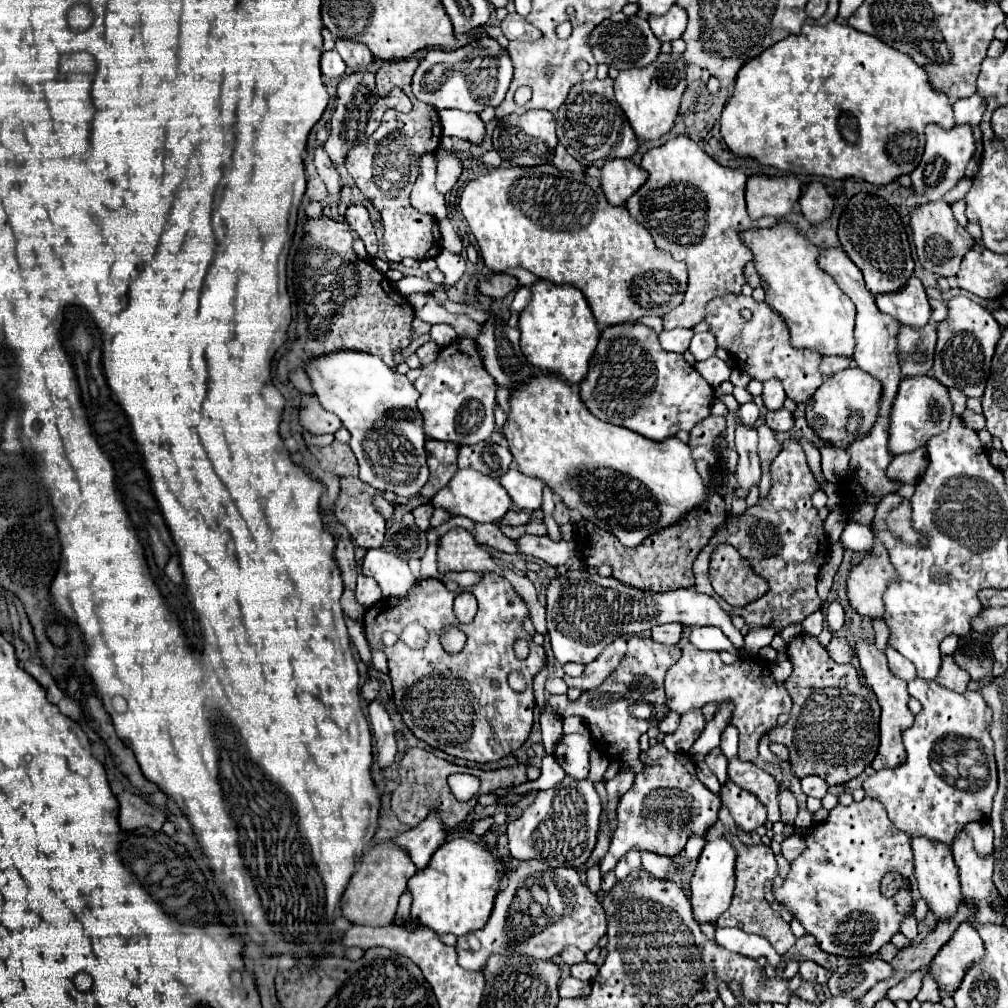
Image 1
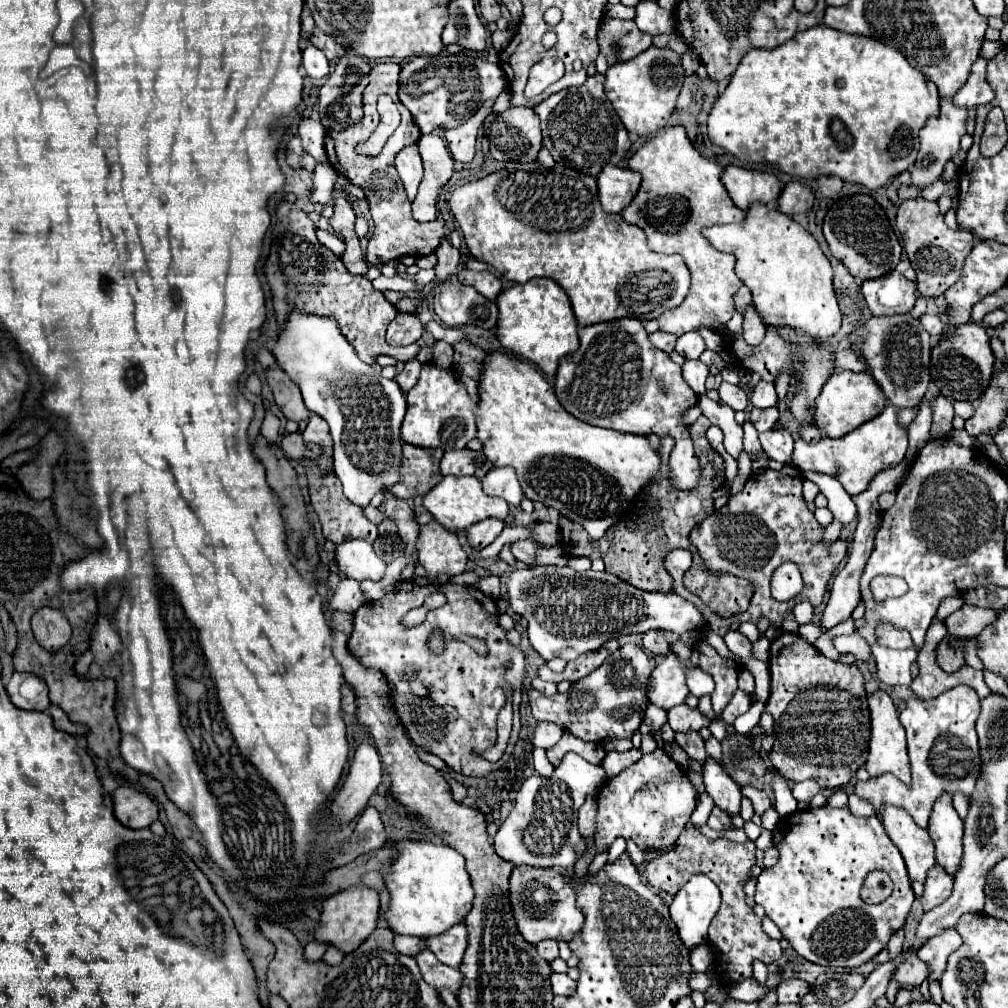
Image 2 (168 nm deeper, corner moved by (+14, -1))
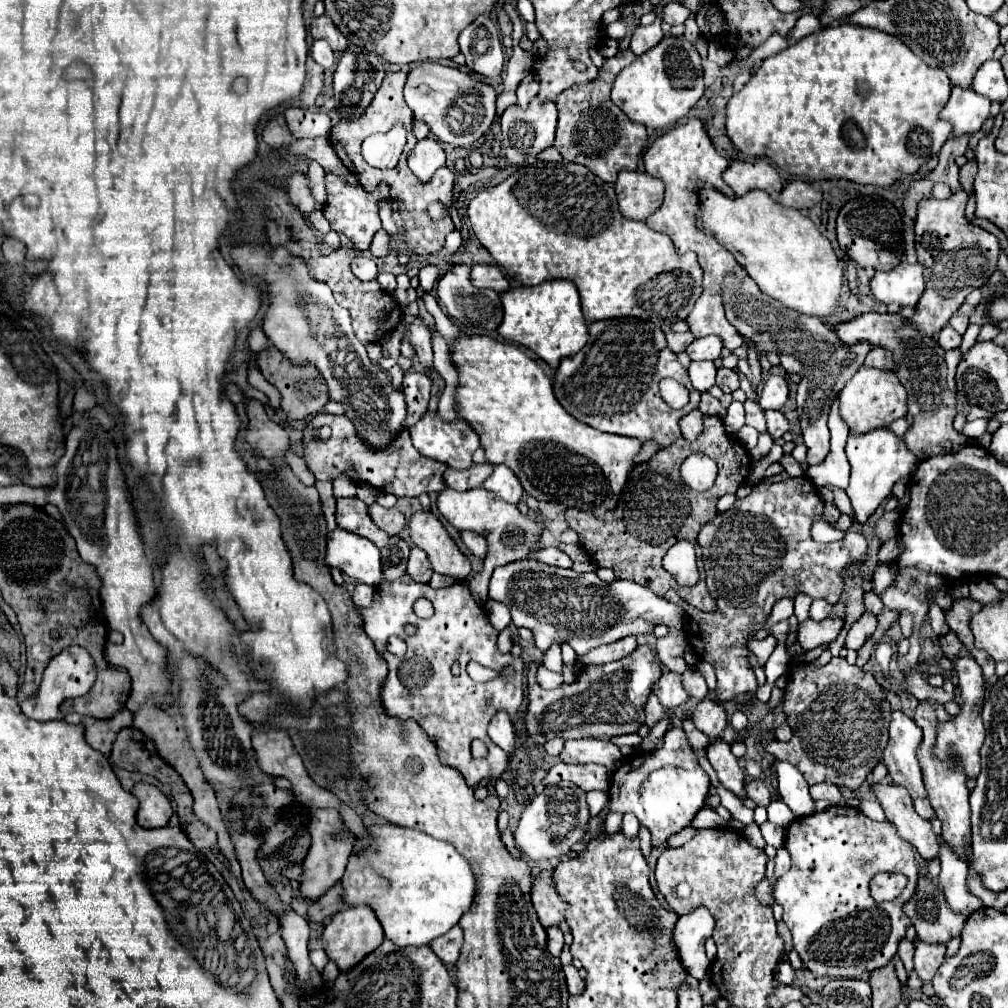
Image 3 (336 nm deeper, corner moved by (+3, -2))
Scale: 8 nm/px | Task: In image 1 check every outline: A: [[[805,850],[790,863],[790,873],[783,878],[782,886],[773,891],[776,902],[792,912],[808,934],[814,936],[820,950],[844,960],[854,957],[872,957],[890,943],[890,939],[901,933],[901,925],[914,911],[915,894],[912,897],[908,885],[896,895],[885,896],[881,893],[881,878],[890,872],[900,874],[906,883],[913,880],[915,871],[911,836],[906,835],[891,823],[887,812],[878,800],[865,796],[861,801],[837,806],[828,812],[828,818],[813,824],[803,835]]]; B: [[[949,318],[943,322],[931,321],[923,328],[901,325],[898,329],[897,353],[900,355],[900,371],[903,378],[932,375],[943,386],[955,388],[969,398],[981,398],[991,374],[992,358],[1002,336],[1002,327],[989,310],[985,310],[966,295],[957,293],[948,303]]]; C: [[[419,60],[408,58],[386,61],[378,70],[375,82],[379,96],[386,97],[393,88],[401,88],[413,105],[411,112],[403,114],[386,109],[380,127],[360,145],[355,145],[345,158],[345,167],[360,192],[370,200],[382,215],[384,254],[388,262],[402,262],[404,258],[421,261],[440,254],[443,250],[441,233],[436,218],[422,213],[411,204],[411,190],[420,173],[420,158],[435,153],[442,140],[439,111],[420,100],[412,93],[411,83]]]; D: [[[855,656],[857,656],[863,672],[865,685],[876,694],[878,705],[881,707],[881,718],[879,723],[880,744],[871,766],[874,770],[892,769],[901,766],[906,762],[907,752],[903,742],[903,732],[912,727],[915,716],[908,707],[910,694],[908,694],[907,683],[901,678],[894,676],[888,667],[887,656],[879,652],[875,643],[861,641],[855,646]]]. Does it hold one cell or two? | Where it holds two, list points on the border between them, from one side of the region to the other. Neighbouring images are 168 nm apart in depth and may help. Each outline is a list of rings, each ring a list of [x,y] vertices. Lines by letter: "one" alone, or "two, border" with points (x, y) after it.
A: one
B: two, border (937, 323), (934, 349), (932, 374)
C: one
D: one

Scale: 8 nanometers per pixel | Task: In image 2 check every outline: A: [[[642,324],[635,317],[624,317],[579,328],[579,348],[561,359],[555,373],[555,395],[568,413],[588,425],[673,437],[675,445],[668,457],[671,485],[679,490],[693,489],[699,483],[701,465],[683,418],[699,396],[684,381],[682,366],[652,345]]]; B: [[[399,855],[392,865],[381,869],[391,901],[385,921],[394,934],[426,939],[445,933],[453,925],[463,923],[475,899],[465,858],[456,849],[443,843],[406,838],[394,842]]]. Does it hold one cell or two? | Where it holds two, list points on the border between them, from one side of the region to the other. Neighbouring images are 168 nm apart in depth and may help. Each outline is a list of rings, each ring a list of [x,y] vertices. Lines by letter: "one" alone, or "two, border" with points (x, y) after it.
A: one
B: one

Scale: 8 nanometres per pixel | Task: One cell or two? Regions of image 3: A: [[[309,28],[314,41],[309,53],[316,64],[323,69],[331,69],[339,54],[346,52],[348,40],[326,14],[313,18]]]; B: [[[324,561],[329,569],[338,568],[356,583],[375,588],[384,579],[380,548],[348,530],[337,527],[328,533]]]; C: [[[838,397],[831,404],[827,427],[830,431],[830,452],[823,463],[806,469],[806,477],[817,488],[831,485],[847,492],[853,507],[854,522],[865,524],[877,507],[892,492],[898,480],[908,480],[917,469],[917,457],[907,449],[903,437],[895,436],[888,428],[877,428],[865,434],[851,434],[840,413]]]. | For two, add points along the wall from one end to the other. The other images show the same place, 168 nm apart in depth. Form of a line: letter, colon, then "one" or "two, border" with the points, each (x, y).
A: two, border (314, 40), (323, 39), (337, 54)
B: one
C: two, border (851, 434), (844, 445), (844, 452), (850, 469), (850, 476), (845, 489)

